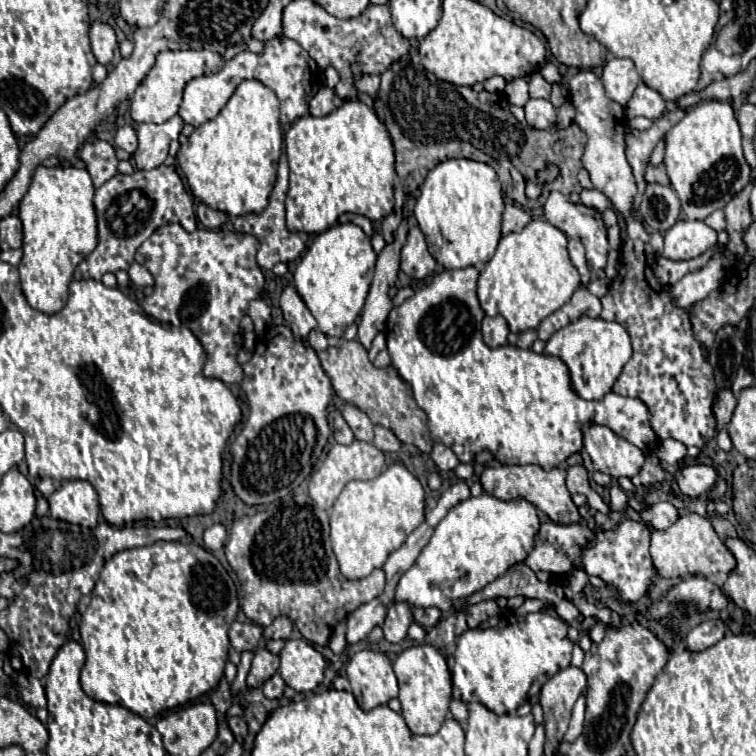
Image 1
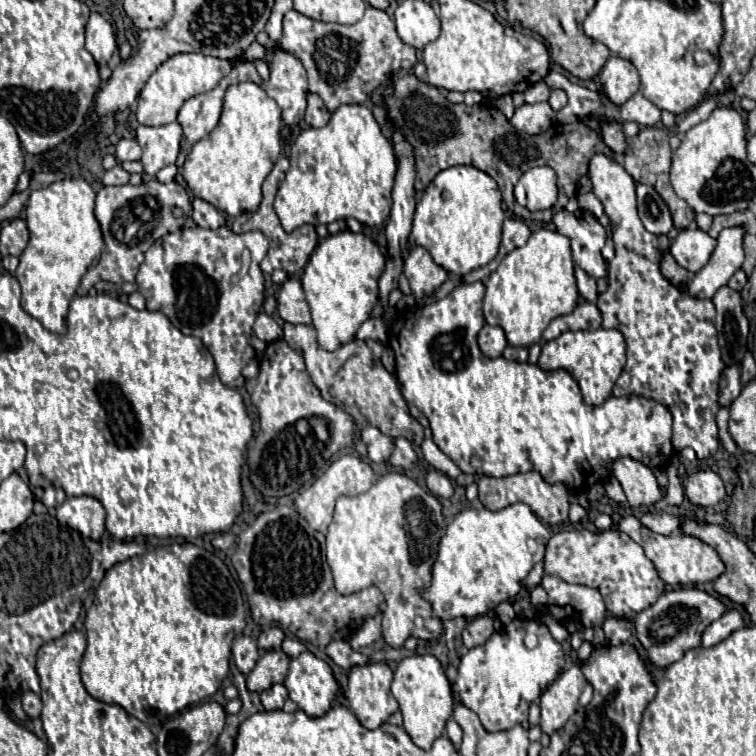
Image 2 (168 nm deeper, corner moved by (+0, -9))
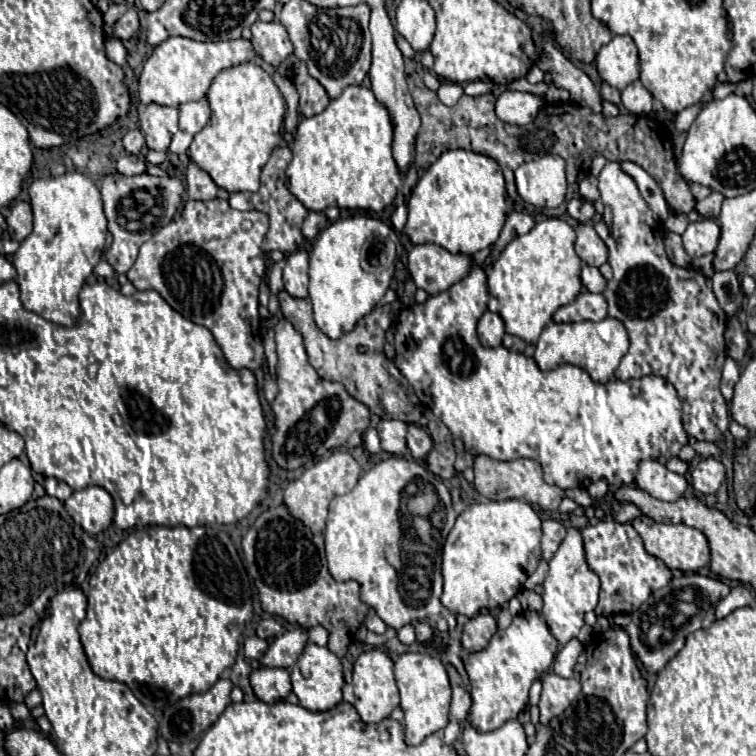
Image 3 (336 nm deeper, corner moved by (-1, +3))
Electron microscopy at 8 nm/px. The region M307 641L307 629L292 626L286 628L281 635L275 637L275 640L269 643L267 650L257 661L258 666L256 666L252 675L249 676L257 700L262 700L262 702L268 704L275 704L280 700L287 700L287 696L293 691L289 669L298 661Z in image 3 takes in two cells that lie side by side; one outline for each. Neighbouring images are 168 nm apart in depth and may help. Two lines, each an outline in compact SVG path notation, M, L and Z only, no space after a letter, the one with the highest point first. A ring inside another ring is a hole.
M297 626L288 627L281 635L275 637L273 642L269 643L257 664L266 668L290 669L298 661L307 641L307 629Z
M256 666L249 676L254 695L264 703L275 704L287 700L293 691L289 669Z

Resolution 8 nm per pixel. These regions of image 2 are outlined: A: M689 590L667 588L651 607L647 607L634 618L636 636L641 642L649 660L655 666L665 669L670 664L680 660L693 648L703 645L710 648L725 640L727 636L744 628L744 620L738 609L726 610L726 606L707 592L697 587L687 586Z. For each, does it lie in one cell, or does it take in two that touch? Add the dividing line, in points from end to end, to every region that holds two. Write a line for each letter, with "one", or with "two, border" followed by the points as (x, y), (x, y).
A: two, border (726, 611), (704, 630), (700, 640), (701, 644)

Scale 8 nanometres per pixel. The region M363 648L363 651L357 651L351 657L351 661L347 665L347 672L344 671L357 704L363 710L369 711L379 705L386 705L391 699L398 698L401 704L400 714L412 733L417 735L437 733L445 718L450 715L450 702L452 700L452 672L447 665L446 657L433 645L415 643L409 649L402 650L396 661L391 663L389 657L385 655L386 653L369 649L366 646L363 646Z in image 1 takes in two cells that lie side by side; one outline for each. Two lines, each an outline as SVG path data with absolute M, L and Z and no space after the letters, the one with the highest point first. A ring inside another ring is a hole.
M415 643L409 649L402 650L392 666L398 681L400 714L407 727L417 735L437 733L450 715L452 700L452 672L446 657L433 645Z
M363 646L363 651L357 651L349 665L347 665L347 672L344 671L345 676L351 686L353 696L357 700L357 704L365 710L369 711L379 705L386 705L386 703L394 698L398 698L399 687L397 676L395 675L391 661L386 653L375 651Z

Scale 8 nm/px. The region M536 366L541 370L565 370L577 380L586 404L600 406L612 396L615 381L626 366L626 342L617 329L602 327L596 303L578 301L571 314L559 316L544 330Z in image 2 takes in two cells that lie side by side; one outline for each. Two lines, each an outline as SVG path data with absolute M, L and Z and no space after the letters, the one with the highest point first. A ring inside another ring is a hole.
M580 300L571 314L559 316L550 322L547 329L543 332L541 343L554 340L567 331L593 331L599 328L602 328L602 314L599 308L597 308L596 303Z
M617 329L567 331L554 340L541 343L536 366L541 370L565 370L577 380L586 404L600 406L612 396L615 381L626 366L626 342Z

